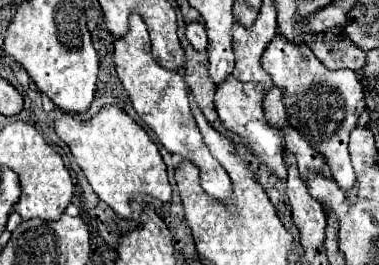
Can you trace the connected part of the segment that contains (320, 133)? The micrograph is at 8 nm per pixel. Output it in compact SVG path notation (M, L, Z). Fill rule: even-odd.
M275 35L261 57L263 69L271 75L273 83L283 89L283 103L289 123L299 135L317 149L327 161L337 185L347 191L353 185L355 173L349 159L349 133L357 127L357 107L361 107L363 91L353 71L329 71L307 45L291 45L283 35Z

